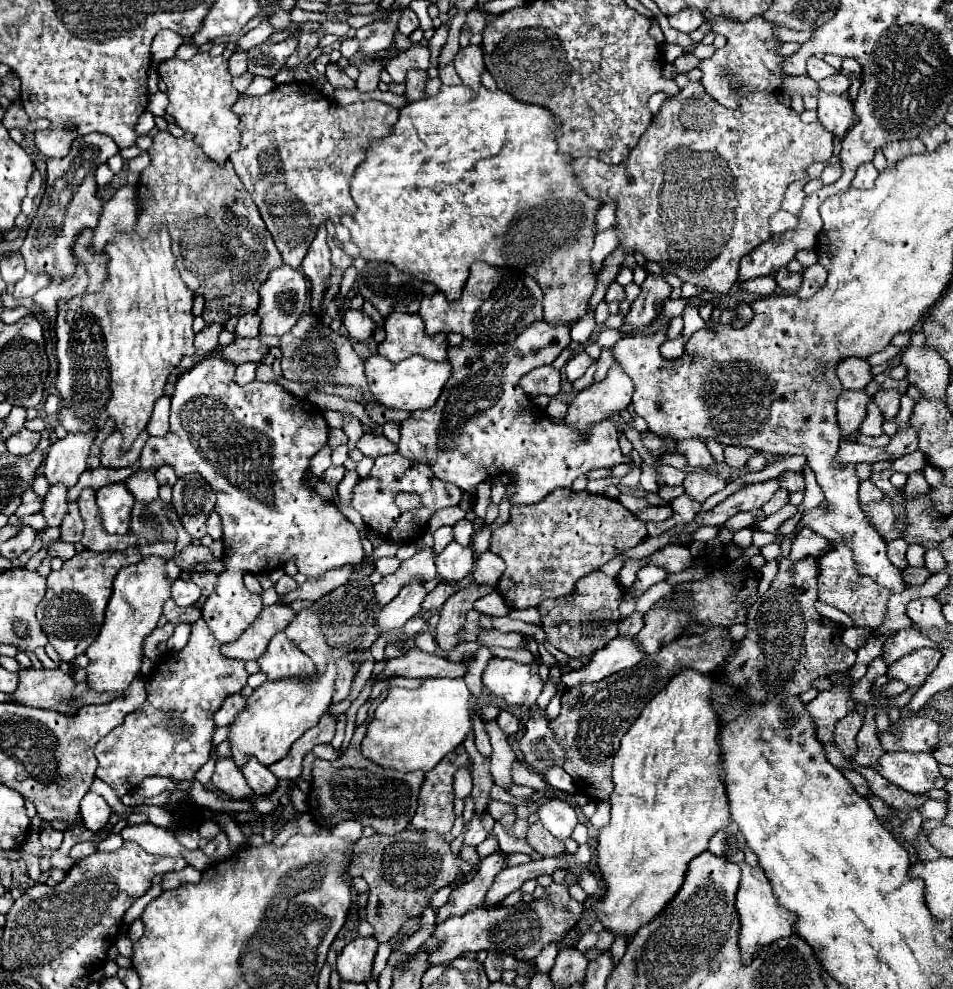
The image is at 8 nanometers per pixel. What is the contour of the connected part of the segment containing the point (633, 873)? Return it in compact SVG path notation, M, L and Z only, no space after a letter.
M681 669L669 683L663 691L659 691L647 705L645 709L641 711L641 715L637 717L637 721L631 725L631 729L625 733L625 737L621 739L621 747L613 759L613 783L615 783L615 789L609 797L611 801L611 821L607 827L603 827L599 831L599 845L597 845L597 851L599 851L599 869L607 881L607 891L605 891L605 897L595 905L595 913L599 917L599 921L605 925L605 929L613 931L615 935L629 935L633 937L635 931L649 923L663 907L665 903L671 901L671 897L679 891L681 883L683 883L683 877L685 877L685 871L687 871L687 863L701 855L703 851L707 851L707 841L711 839L711 835L715 835L719 829L723 829L727 823L729 823L729 805L727 805L727 795L725 795L725 785L723 781L719 779L719 745L717 745L717 735L719 735L719 719L717 719L717 713L713 709L713 703L711 703L711 689L713 689L713 681L709 675L703 675L699 671L693 671L693 669Z

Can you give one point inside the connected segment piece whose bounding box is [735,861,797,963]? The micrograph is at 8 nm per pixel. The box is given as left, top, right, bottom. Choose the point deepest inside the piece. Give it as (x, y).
(763, 920)

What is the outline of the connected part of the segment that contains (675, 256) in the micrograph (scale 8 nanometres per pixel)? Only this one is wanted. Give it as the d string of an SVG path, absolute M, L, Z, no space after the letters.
M691 81L677 97L661 105L661 111L623 163L607 165L593 157L579 157L575 173L587 195L601 203L617 203L619 247L659 263L685 283L727 293L737 281L741 255L749 247L771 239L769 219L779 211L785 189L805 175L809 163L827 161L831 151L833 135L819 121L803 123L791 107L779 101L777 91L751 91L739 97L735 109L727 109L707 95L701 81Z

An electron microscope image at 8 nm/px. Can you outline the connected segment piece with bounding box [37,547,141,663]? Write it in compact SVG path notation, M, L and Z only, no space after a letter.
M127 547L117 553L93 553L83 551L73 559L65 561L59 571L51 571L47 577L47 593L37 605L37 621L45 631L49 643L55 647L59 657L71 663L77 655L85 653L87 647L95 641L101 625L105 605L113 591L113 579L121 567L141 561L141 555L135 547Z

